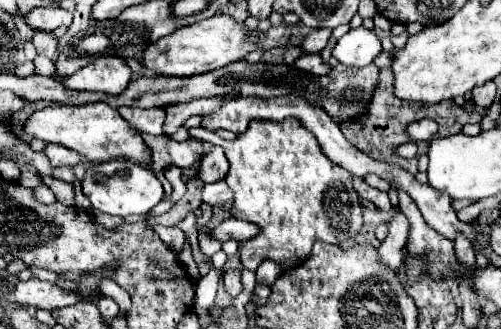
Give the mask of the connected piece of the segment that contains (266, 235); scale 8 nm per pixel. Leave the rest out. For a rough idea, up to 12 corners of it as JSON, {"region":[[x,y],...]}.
{"region":[[296,119],[252,121],[224,147],[230,215],[260,227],[244,269],[288,271],[346,245],[350,173]]}

